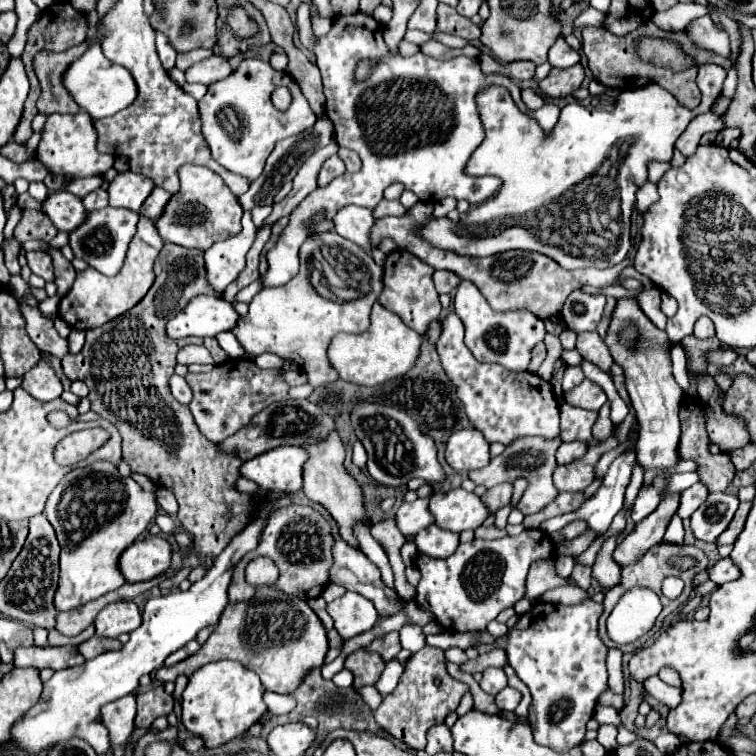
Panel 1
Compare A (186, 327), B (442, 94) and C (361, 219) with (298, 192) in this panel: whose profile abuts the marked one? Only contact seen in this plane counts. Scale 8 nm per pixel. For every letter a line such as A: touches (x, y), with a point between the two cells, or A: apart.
A: apart
B: touches (303, 200)
C: apart

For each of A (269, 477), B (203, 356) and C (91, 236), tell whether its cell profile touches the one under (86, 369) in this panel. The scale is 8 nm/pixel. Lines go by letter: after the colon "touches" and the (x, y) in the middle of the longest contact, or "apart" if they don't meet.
A: touches (238, 468)
B: touches (179, 351)
C: apart

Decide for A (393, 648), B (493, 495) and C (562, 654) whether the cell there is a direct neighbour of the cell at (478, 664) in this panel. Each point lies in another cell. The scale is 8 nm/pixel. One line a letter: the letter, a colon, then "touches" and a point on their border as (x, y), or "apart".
A: apart
B: apart
C: touches (506, 655)

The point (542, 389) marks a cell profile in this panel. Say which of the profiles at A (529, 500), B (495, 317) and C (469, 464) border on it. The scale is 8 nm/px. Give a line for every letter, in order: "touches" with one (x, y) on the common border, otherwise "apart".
A: touches (532, 435)
B: touches (475, 357)
C: touches (481, 434)

